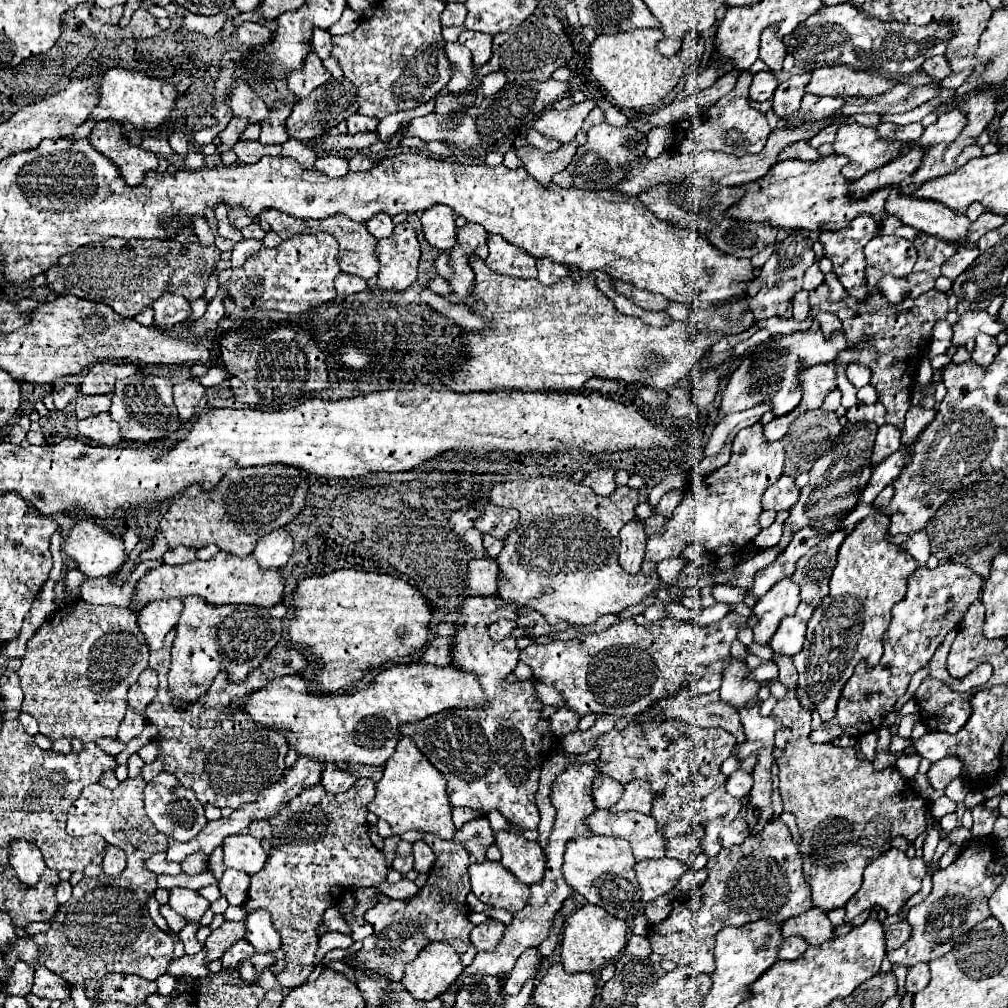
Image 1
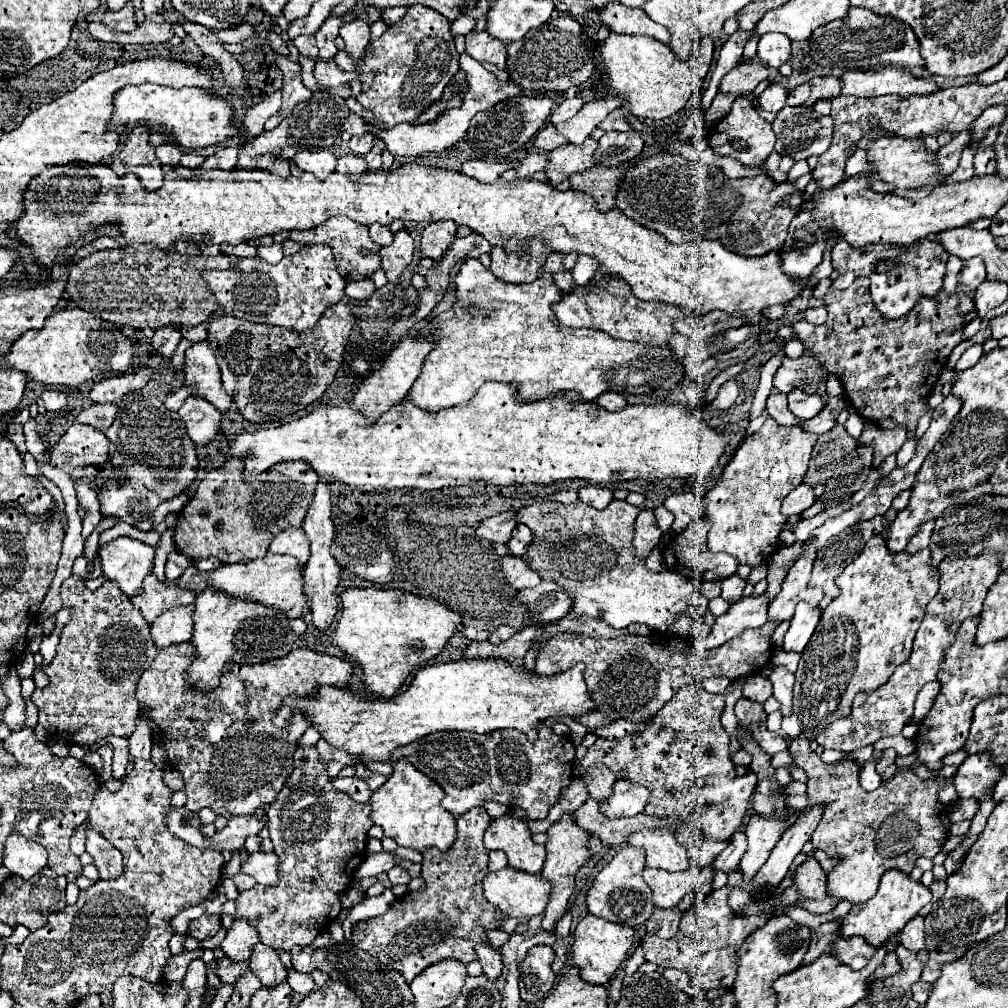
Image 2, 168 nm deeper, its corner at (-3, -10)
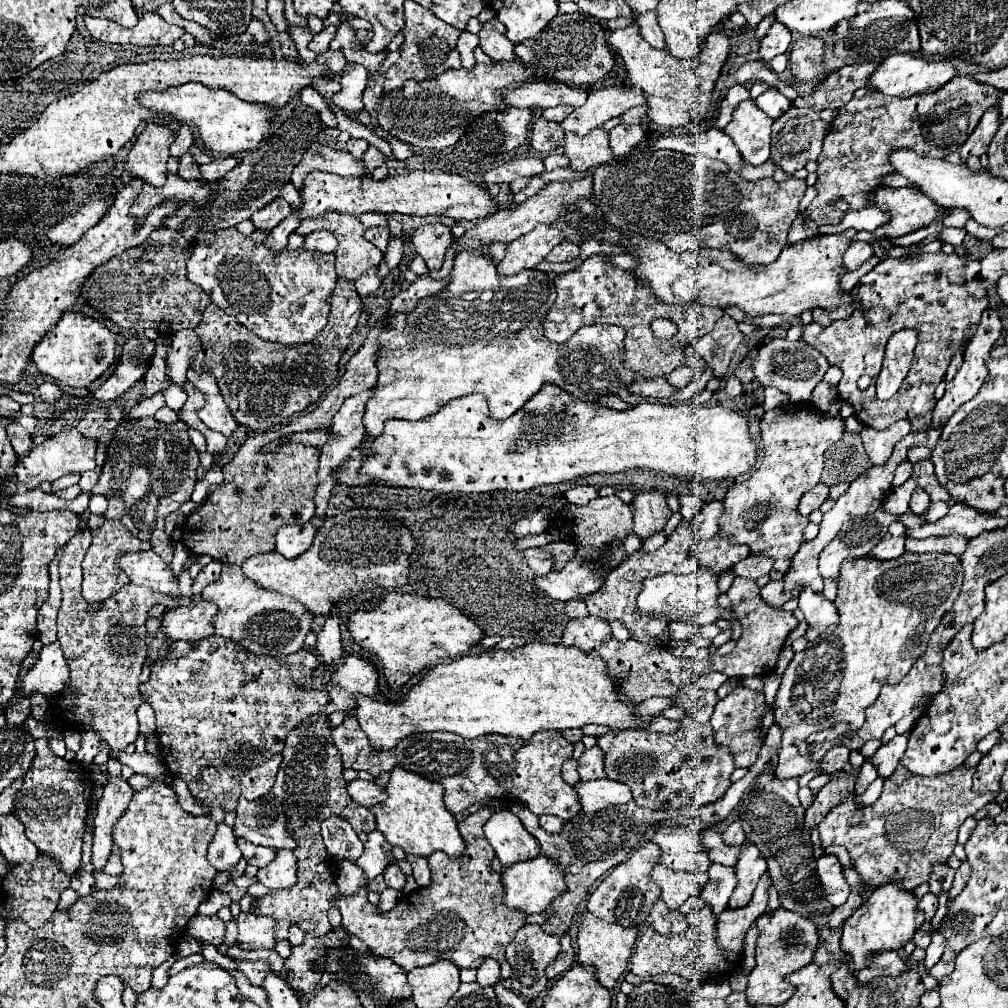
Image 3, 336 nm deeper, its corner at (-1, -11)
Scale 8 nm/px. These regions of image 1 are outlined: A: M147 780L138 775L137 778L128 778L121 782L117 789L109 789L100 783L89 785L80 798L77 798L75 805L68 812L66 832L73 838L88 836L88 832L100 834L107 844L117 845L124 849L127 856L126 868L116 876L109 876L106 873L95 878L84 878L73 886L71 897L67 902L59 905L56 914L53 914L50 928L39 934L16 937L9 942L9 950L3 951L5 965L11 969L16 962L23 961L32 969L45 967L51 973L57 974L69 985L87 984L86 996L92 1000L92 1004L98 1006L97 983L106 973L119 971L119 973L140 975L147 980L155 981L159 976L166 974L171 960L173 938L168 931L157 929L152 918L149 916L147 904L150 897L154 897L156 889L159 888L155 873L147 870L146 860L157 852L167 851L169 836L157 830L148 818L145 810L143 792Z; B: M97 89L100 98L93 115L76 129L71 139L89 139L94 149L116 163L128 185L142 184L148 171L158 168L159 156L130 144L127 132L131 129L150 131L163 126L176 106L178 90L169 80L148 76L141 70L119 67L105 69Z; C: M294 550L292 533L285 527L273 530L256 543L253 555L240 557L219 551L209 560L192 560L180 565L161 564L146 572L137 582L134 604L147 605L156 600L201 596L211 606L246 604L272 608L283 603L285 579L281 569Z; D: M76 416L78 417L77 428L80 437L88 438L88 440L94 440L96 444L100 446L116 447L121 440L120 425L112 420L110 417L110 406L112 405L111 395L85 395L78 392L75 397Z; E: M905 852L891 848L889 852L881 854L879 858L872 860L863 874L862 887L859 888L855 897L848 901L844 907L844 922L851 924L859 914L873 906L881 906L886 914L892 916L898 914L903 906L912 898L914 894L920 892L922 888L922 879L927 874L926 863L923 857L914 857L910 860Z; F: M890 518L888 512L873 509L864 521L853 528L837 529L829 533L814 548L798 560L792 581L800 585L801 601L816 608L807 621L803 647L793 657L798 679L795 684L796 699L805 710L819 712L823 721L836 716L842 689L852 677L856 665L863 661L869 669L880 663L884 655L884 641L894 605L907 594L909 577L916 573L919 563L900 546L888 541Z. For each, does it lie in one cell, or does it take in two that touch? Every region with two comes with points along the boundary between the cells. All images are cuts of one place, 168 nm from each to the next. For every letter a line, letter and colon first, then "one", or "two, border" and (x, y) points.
A: one
B: two, border (126, 132), (116, 121), (106, 119), (98, 121), (94, 125), (88, 136), (89, 138)
C: two, border (253, 554), (262, 567), (277, 567), (280, 569)
D: two, border (108, 412), (104, 411), (79, 419)
E: one
F: two, border (850, 530), (837, 551), (836, 560), (829, 577), (828, 592), (816, 608)

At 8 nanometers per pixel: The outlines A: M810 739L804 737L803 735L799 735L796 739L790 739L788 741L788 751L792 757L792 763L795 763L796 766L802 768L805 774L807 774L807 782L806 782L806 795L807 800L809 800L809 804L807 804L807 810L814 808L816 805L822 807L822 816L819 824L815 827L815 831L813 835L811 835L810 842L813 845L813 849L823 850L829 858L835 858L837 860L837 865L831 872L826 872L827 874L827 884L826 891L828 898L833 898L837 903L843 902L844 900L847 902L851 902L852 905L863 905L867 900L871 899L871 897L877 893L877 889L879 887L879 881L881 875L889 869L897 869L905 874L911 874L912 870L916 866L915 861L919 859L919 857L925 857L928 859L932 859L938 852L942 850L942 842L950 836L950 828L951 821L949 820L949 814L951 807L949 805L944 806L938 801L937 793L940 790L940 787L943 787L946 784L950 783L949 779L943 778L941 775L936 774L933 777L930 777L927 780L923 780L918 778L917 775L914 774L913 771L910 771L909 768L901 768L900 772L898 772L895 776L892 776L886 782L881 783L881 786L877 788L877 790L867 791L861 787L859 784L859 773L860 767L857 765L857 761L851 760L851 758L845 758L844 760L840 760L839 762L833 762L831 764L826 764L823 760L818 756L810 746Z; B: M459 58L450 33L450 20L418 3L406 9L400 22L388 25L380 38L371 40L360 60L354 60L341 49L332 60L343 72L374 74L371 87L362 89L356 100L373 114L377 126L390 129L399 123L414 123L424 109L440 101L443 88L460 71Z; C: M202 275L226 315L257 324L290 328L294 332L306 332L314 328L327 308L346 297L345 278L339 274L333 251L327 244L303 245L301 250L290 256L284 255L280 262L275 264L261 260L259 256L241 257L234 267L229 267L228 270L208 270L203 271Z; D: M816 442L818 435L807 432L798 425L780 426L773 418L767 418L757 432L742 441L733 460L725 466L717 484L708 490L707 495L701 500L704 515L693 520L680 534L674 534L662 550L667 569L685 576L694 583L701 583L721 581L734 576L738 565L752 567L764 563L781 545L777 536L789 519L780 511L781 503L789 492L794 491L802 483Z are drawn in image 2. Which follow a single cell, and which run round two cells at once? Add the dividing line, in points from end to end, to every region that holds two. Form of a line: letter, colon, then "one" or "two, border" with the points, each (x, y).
A: one
B: one
C: one
D: two, border (703, 515), (709, 523), (707, 546), (714, 552), (730, 554), (740, 564)

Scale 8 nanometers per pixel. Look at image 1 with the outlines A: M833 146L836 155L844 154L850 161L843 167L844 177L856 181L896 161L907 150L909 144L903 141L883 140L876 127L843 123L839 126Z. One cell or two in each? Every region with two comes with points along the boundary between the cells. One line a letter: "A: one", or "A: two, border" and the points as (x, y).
A: one

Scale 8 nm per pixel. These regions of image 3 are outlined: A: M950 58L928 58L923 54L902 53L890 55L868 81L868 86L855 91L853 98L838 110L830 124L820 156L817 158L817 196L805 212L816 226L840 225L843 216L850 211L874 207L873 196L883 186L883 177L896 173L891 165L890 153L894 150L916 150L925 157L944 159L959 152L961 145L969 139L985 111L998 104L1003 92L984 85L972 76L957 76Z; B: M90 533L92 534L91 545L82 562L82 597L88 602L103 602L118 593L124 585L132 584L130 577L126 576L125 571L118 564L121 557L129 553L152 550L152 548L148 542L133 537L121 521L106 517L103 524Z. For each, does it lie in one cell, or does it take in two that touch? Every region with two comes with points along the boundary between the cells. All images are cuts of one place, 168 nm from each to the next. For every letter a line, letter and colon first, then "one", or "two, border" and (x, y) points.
A: two, border (956, 76), (933, 91), (906, 97), (884, 94), (868, 87)
B: one

